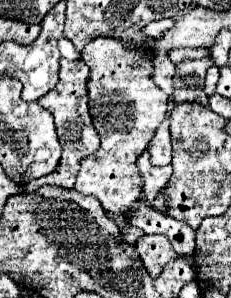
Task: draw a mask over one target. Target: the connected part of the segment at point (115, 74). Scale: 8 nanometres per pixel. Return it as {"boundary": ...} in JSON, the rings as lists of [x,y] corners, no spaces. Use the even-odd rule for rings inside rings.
{"boundary":[[[95,38],[85,50],[83,60],[89,66],[89,110],[93,118],[93,126],[101,138],[101,148],[81,160],[81,168],[77,174],[75,190],[81,194],[93,194],[105,212],[115,214],[117,218],[129,210],[129,206],[139,200],[141,194],[141,172],[137,172],[137,158],[145,152],[151,142],[155,130],[167,114],[169,96],[151,80],[151,50],[149,48],[125,48],[115,38]]]}

